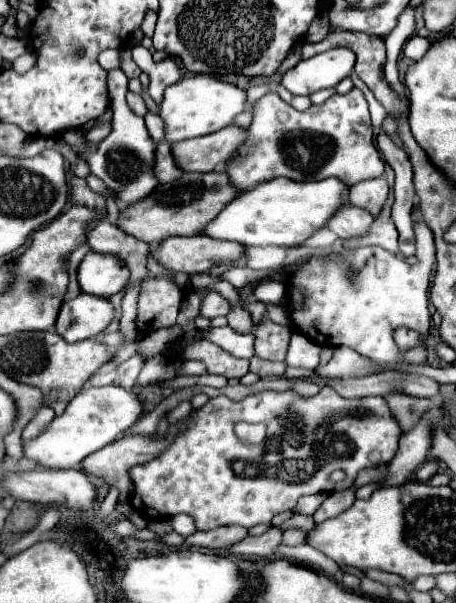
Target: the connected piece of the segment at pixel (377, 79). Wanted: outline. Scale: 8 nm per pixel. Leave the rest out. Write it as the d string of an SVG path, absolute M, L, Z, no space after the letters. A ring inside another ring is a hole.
M332 30L322 42L334 42L334 46L320 46L318 44L312 44L312 42L306 42L302 46L302 58L312 58L328 48L338 48L338 46L344 46L344 48L350 48L354 54L356 54L356 74L358 78L374 92L374 96L378 98L378 102L384 104L384 108L388 110L388 114L400 114L402 112L402 102L396 98L396 94L390 90L388 82L384 80L384 62L386 62L386 50L384 50L384 40L378 38L378 36L370 36L370 34L364 34L364 32L346 32L346 30Z

